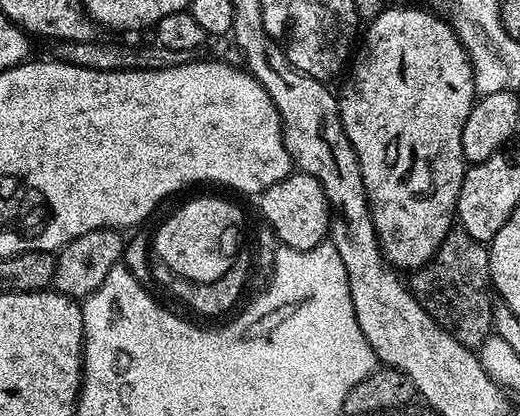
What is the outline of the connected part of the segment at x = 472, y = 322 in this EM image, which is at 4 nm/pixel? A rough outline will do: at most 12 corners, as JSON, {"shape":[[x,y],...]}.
{"shape":[[443,239],[407,286],[443,331],[470,348],[490,337],[488,245]]}

